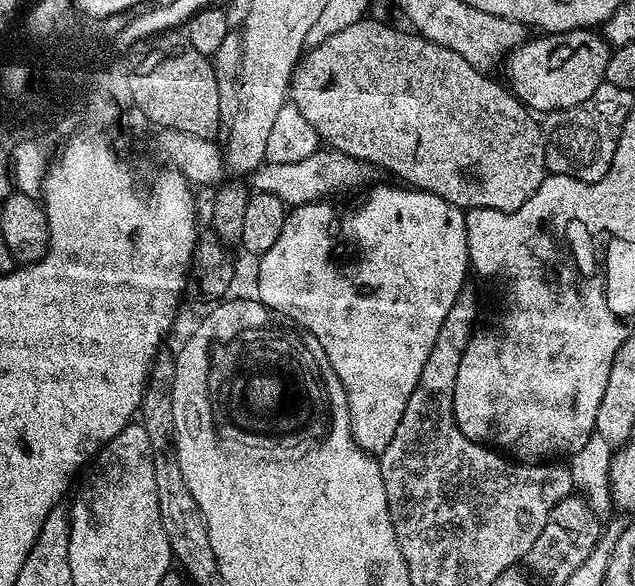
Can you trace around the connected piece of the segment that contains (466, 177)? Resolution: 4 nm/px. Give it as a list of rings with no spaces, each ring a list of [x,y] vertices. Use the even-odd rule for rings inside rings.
[[[371,20],[358,21],[345,27],[345,31],[337,31],[337,35],[329,35],[325,43],[308,48],[299,64],[295,66],[295,74],[291,77],[289,101],[299,108],[301,115],[305,115],[305,119],[309,119],[309,124],[312,125],[313,131],[317,131],[320,142],[324,146],[336,149],[339,153],[356,157],[370,166],[380,165],[381,168],[388,169],[397,176],[394,178],[404,186],[423,189],[427,193],[445,199],[445,203],[453,203],[458,209],[464,211],[496,209],[511,213],[517,207],[521,207],[521,203],[525,203],[525,199],[529,199],[529,195],[533,195],[533,191],[537,191],[537,187],[541,187],[543,180],[549,176],[545,159],[547,143],[543,140],[543,126],[536,120],[531,110],[516,99],[506,84],[498,85],[484,70],[475,69],[469,63],[465,63],[465,59],[461,59],[457,51],[449,51],[449,47],[441,47],[414,31],[402,33],[401,30],[394,29],[383,21]]]

